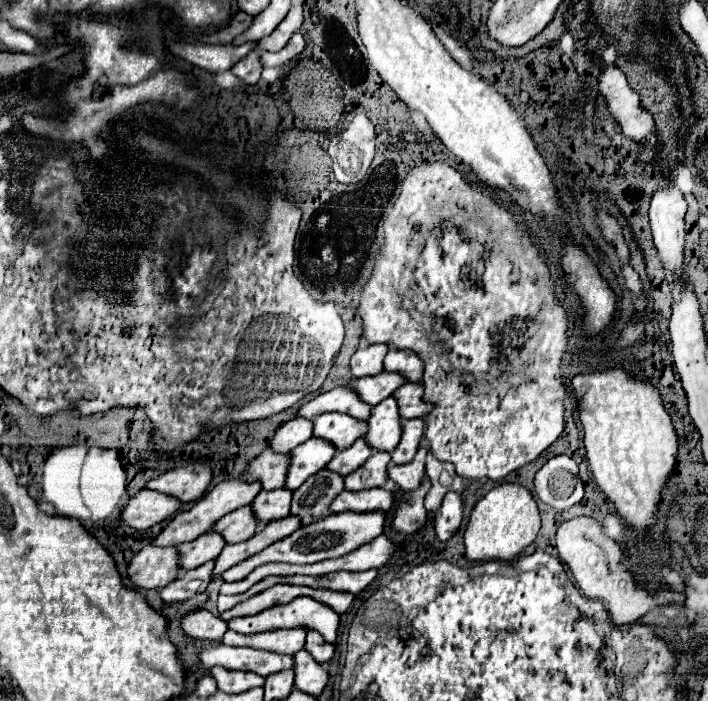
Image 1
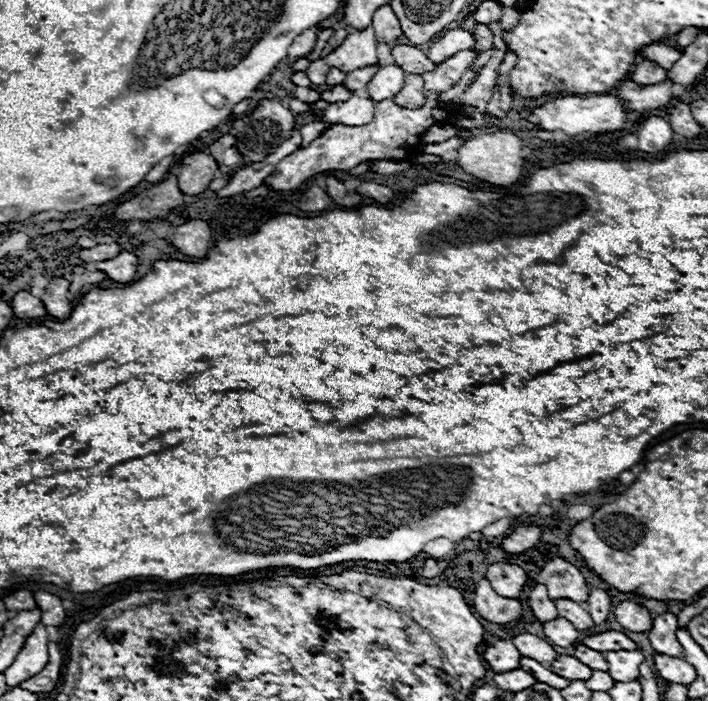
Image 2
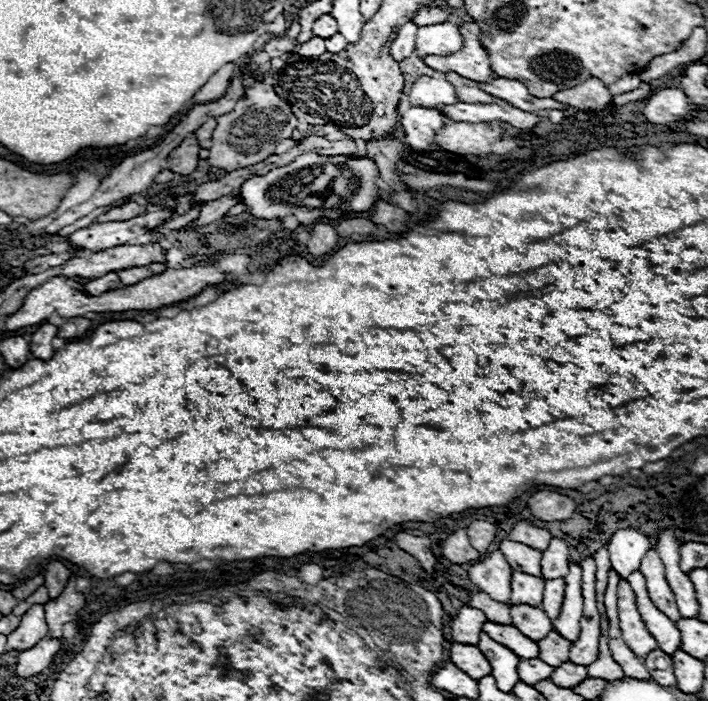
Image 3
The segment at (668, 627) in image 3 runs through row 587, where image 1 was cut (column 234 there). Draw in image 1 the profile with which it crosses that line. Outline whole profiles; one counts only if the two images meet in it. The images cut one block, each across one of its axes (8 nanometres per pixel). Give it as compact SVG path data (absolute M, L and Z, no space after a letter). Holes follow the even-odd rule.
M292 628L292 630L268 630L268 632L244 636L234 630L228 630L222 636L222 642L228 646L248 646L248 648L270 650L280 654L296 654L298 650L304 648L306 632L308 632L306 628Z

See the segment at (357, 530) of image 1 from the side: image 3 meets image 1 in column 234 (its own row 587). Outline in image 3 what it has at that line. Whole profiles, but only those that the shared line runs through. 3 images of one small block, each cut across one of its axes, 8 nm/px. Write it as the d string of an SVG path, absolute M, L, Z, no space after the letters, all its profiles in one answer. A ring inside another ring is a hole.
M570 560L568 562L568 574L564 576L566 580L566 592L564 592L564 602L562 602L562 608L560 608L560 614L558 618L554 620L554 630L574 642L578 640L578 634L580 634L580 618L582 618L582 580L580 580L582 572L580 572L580 566Z

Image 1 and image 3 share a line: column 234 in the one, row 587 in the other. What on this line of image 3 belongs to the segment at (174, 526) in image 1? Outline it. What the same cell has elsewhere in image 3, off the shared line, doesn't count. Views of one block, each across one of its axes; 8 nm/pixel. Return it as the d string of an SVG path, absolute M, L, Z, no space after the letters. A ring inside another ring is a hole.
M498 550L488 552L486 558L468 568L468 578L490 598L504 604L510 602L510 576L512 568Z

